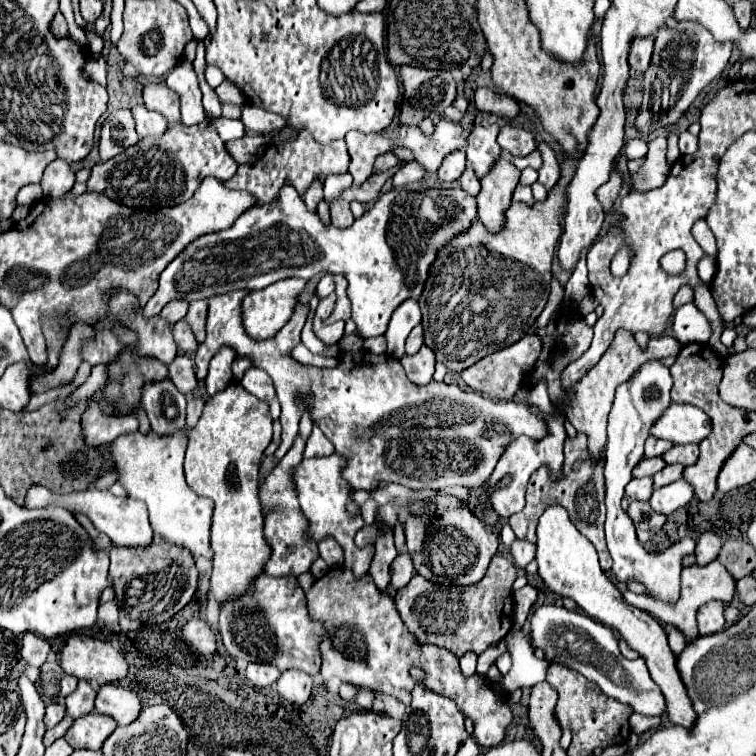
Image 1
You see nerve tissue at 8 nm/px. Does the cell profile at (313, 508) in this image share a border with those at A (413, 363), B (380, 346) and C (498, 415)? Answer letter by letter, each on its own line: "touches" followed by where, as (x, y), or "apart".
A: apart
B: apart
C: touches (343, 468)

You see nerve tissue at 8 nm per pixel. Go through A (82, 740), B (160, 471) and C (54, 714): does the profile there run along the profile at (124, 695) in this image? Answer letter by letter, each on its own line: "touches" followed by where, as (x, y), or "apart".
A: touches (107, 715)
B: apart
C: apart

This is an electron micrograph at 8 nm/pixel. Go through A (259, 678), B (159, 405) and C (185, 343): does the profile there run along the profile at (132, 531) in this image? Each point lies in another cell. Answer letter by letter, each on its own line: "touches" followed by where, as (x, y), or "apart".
A: apart
B: apart
C: apart

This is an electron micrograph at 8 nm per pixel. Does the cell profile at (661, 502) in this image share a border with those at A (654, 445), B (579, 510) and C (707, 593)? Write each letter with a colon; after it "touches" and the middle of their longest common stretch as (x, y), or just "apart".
A: apart
B: apart
C: apart

